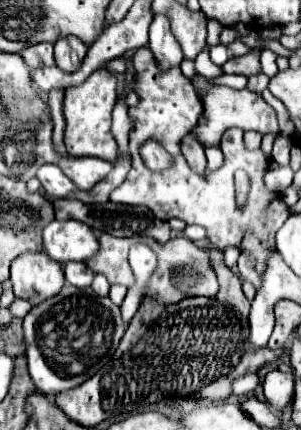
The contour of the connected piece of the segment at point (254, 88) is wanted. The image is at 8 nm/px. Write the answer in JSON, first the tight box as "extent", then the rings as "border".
{"extent":[247,74,269,94],"border":[[[255,74],[255,76],[249,78],[247,88],[249,88],[251,92],[255,92],[255,94],[261,94],[261,92],[267,88],[267,84],[269,84],[269,78],[267,78],[265,74]]]}

